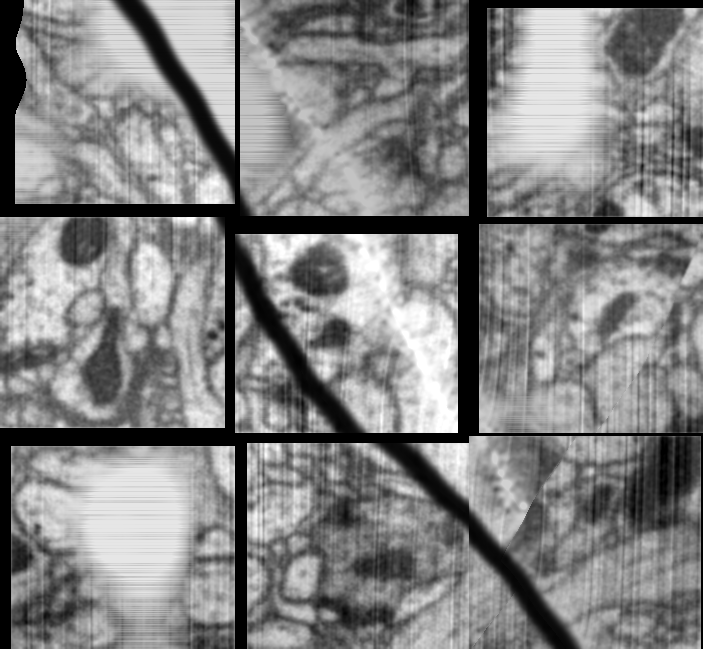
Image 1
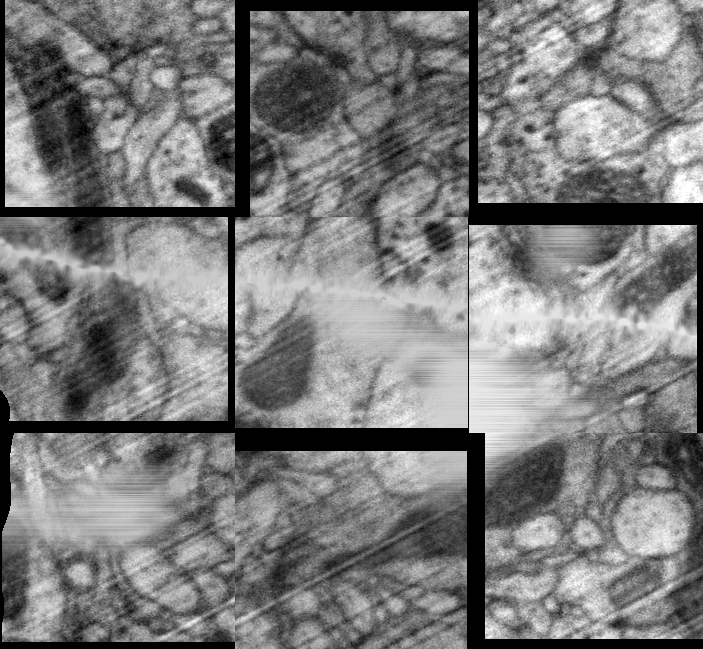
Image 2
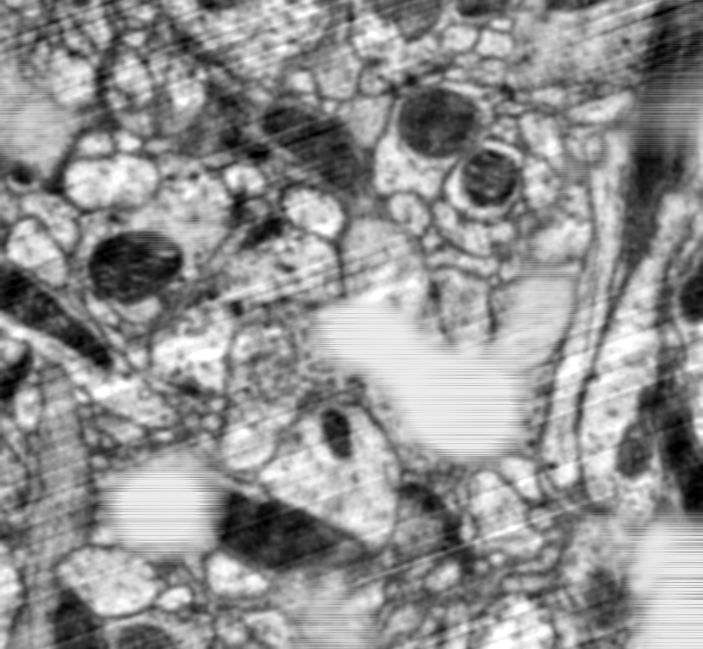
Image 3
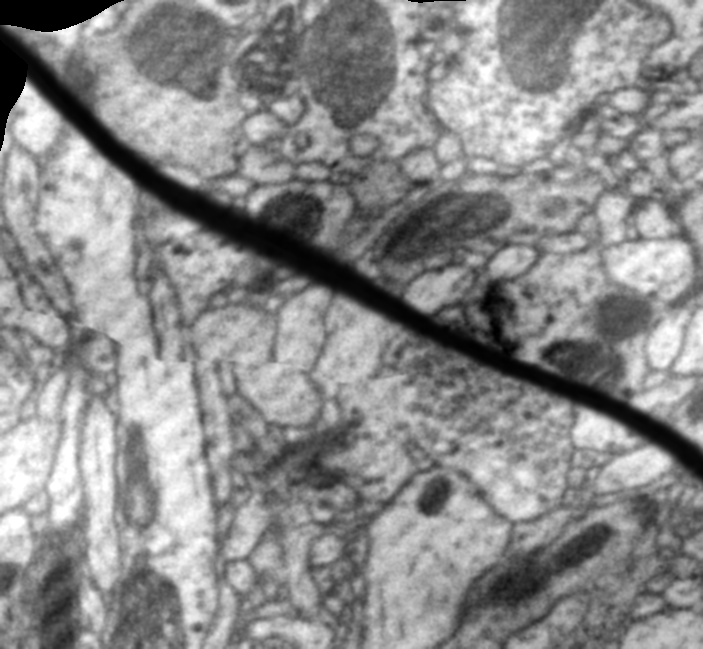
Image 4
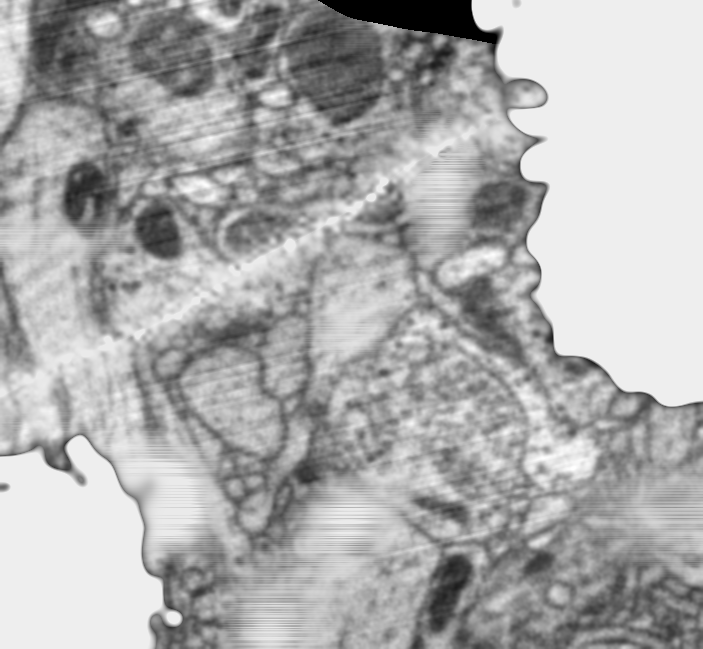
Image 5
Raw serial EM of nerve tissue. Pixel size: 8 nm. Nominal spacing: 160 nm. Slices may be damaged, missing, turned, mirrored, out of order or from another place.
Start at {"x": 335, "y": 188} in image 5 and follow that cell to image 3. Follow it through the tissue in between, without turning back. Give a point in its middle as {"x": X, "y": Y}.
{"x": 426, "y": 133}

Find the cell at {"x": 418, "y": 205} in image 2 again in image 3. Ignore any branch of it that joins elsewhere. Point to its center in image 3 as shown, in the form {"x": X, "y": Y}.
{"x": 308, "y": 208}

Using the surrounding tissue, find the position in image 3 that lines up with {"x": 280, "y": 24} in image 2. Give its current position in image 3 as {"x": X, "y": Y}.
{"x": 449, "y": 49}

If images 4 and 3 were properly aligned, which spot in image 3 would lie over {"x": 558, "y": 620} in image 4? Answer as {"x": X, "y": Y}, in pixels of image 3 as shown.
{"x": 211, "y": 556}

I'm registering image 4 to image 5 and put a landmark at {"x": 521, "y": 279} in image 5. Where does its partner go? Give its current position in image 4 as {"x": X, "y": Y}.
{"x": 520, "y": 280}

